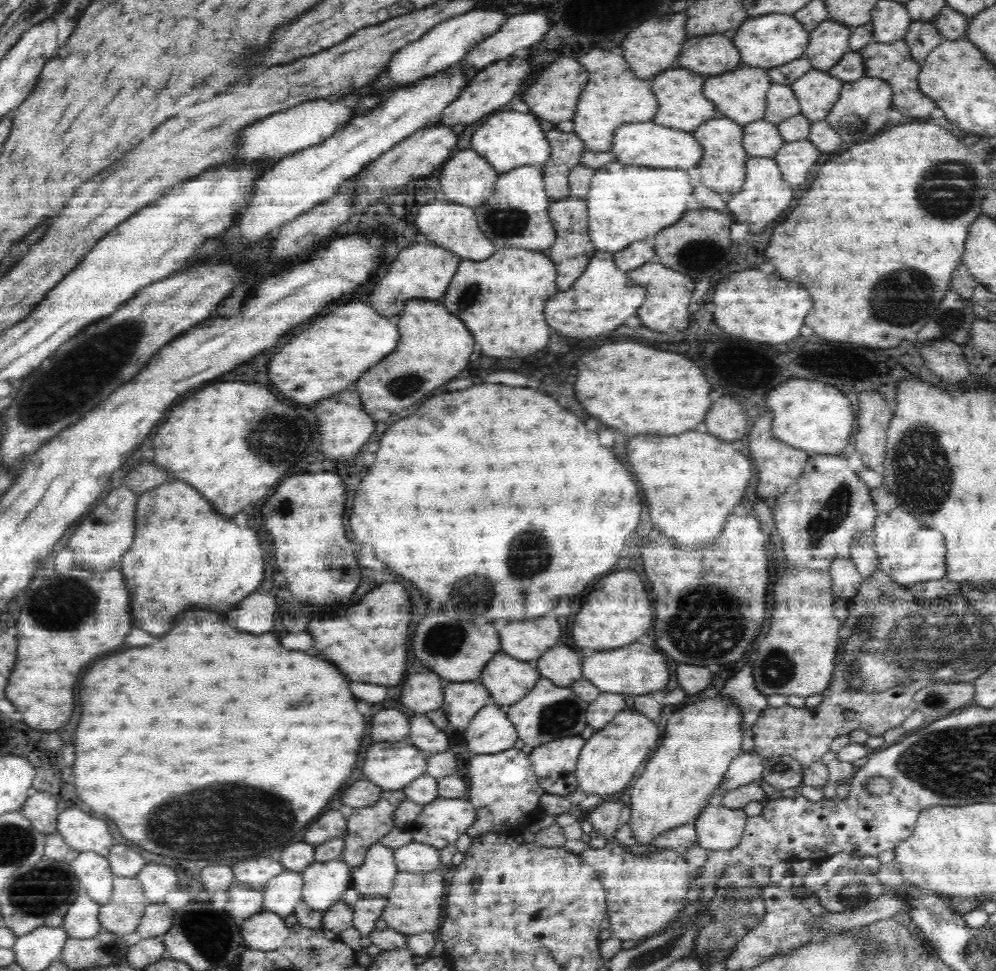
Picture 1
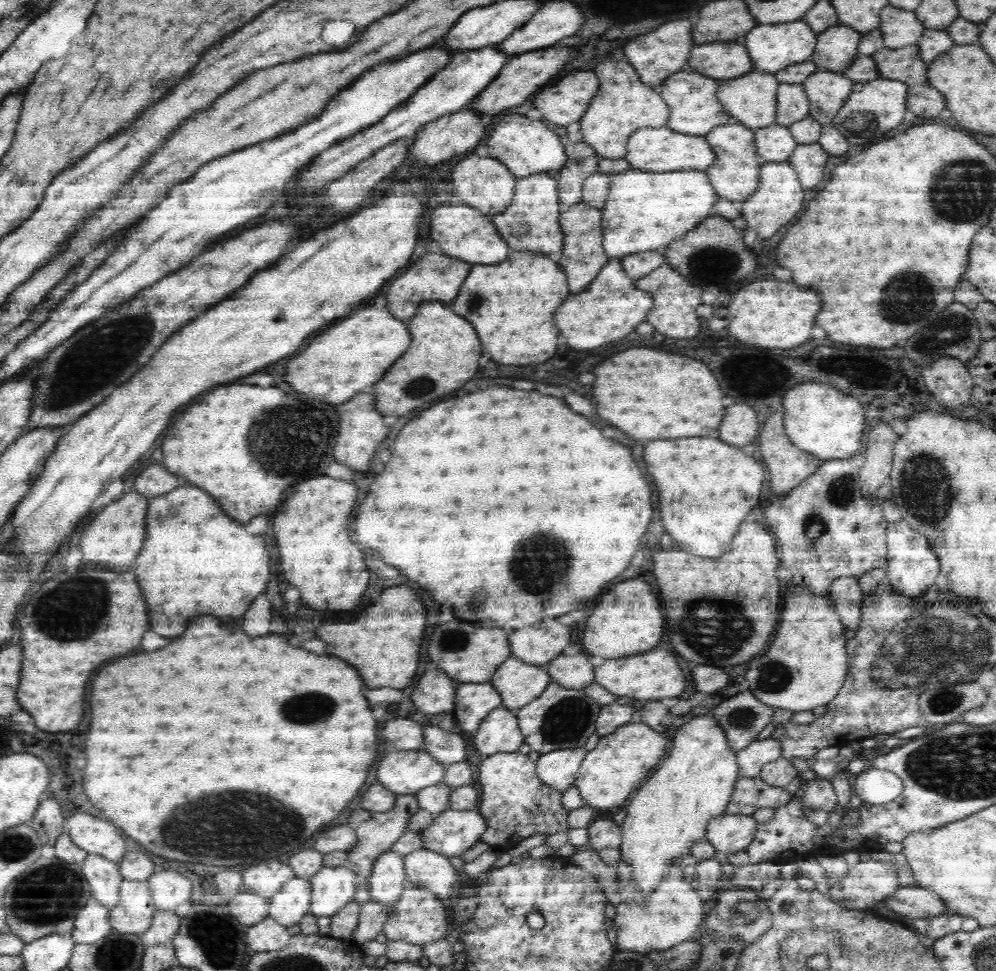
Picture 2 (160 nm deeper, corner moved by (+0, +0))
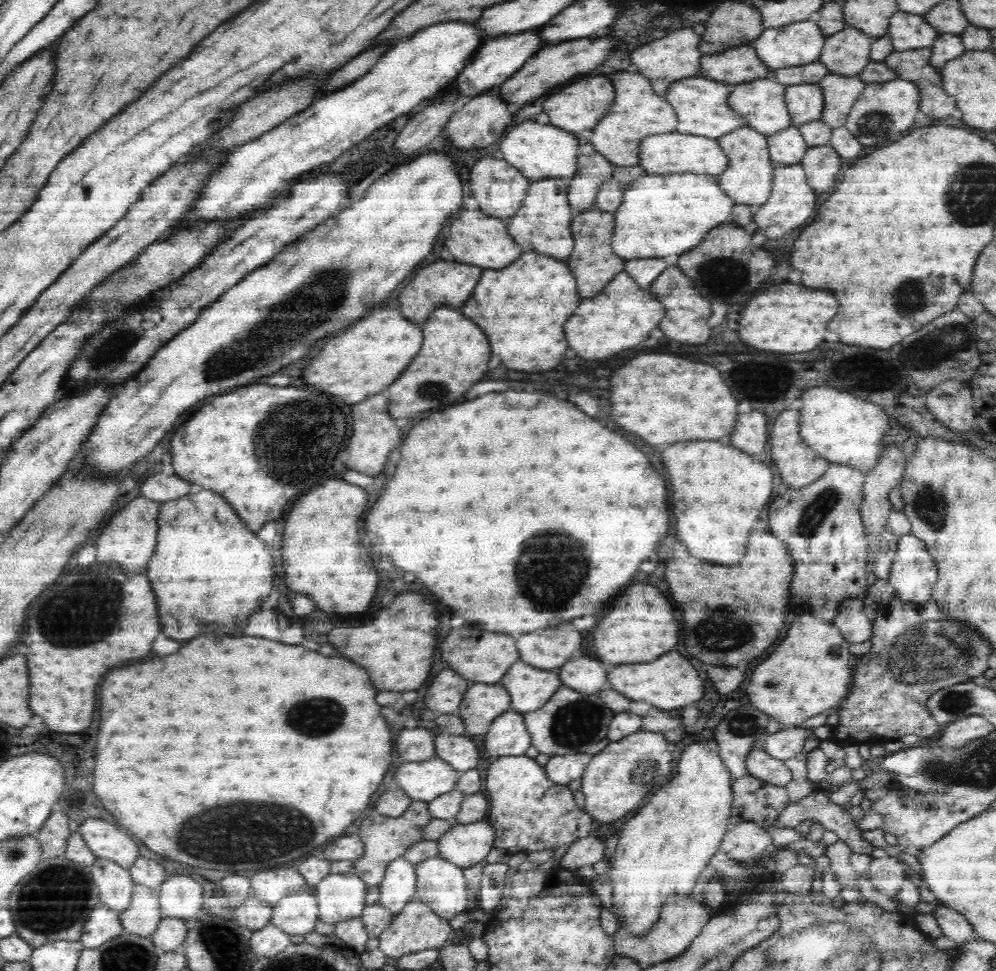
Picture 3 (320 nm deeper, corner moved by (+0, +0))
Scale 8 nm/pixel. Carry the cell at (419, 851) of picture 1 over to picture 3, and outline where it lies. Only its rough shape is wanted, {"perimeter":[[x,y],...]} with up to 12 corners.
{"perimeter":[[434,856],[416,865],[416,898],[440,918],[468,910],[464,869]]}

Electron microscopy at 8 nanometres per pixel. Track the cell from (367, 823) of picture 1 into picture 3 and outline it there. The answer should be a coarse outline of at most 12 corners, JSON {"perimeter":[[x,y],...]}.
{"perimeter":[[413,801],[398,817],[377,812],[357,834],[364,854],[353,873],[379,887],[386,868],[423,839],[433,817]]}

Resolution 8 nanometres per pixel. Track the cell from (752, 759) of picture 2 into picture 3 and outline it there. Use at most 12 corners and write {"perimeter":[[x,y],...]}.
{"perimeter":[[783,728],[760,744],[770,756],[786,761],[798,756],[813,729]]}

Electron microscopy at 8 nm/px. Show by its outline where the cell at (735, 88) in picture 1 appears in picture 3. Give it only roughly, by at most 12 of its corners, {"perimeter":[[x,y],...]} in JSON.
{"perimeter":[[773,76],[736,84],[728,105],[760,134],[794,126]]}

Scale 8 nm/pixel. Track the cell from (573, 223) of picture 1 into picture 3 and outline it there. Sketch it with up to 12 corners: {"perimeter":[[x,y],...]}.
{"perimeter":[[613,213],[572,218],[567,260],[584,298],[600,294],[625,259],[612,250]]}

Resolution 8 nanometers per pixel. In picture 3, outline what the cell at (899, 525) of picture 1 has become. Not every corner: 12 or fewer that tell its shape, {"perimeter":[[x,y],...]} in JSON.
{"perimeter":[[913,534],[897,538],[889,583],[920,605],[938,578],[933,556]]}

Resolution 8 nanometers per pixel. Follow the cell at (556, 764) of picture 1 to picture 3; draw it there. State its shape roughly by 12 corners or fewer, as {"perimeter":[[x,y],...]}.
{"perimeter":[[588,753],[550,756],[548,780],[567,785],[582,778]]}

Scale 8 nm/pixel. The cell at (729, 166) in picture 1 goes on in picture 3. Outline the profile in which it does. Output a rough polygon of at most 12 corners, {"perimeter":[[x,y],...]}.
{"perimeter":[[745,125],[717,141],[728,166],[717,176],[735,203],[768,202],[766,135]]}

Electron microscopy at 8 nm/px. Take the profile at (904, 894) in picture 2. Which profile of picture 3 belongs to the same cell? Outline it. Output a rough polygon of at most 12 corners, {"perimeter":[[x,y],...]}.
{"perimeter":[[940,902],[934,907],[946,938],[956,944],[978,939],[972,924]]}

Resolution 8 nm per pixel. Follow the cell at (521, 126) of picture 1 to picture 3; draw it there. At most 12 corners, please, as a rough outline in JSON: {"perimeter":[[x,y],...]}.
{"perimeter":[[522,122],[500,152],[527,179],[569,179],[585,146],[567,130]]}

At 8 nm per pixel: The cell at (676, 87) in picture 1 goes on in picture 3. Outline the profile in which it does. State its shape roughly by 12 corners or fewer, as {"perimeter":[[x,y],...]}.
{"perimeter":[[698,75],[665,98],[682,134],[718,139],[744,127],[733,85]]}

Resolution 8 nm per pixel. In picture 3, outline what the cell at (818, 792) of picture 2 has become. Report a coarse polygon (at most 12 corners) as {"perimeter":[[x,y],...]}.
{"perimeter":[[816,789],[789,803],[774,824],[787,831],[806,820],[834,832],[852,853],[871,856],[856,820]]}

